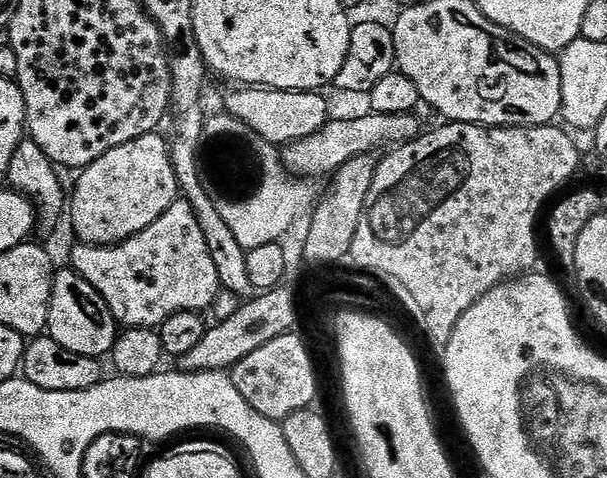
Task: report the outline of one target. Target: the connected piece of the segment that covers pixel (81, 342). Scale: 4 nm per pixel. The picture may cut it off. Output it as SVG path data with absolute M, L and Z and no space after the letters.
M64 267L55 274L46 332L54 341L61 343L61 347L73 351L76 355L103 359L115 345L117 322L105 299L101 299L101 295L97 295L97 291L93 291L93 287L85 283L85 279L81 279L81 275L77 275L74 269Z

